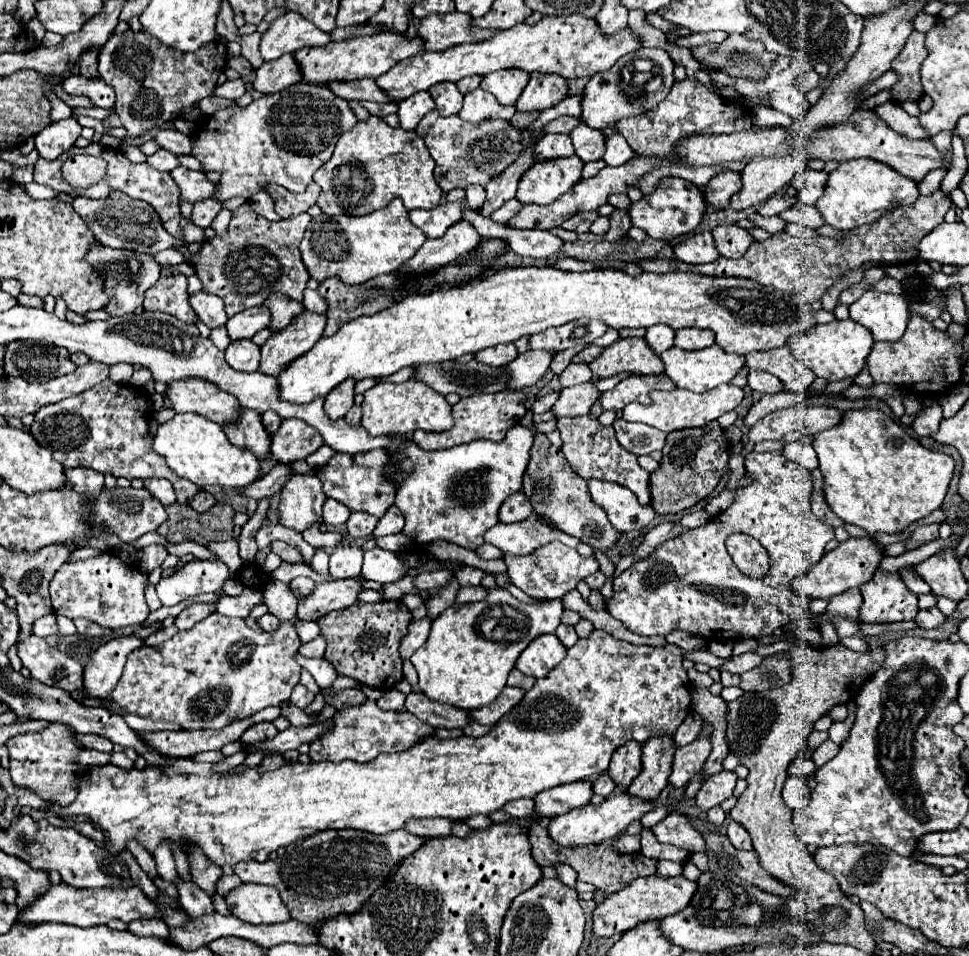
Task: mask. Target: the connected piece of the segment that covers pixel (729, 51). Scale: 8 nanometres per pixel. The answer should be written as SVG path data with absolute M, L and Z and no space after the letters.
M730 34L722 44L706 44L692 52L704 68L720 68L730 76L750 76L754 80L764 78L776 58L774 52L764 50L762 42L734 34Z

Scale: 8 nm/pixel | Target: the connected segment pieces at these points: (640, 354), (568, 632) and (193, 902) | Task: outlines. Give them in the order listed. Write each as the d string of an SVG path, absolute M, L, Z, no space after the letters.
M624 338L608 346L590 370L594 378L610 378L620 372L628 374L662 374L662 360L648 348L644 338Z
M560 624L560 626L556 628L556 632L554 632L554 634L558 636L558 640L560 640L566 648L574 646L574 644L576 644L576 640L578 640L576 630L574 630L572 626L568 626L568 624Z
M180 880L176 888L180 894L180 906L188 912L190 918L198 918L198 916L216 912L212 898L206 896L206 892L202 892L202 888L198 888L196 884L188 884L188 882Z

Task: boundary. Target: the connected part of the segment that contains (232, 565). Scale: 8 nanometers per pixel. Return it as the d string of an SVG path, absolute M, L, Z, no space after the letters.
M231 538L225 542L211 542L207 545L209 551L228 565L231 571L238 571L242 567L243 561L238 553L238 538Z

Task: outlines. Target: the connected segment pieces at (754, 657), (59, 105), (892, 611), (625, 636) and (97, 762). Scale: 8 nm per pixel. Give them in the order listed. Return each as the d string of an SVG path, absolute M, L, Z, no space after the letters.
M746 652L746 654L740 654L740 656L732 656L728 658L718 670L726 670L726 672L732 672L732 674L744 674L748 670L752 670L752 666L756 666L758 662L764 662L768 656L760 656L756 652Z
M44 88L44 94L50 98L50 102L52 102L52 110L50 110L50 120L54 122L54 120L62 120L62 118L68 118L70 114L72 114L72 110L70 110L70 106L66 106L60 98L56 98L48 88Z
M876 570L874 578L862 584L862 608L858 614L858 622L862 624L884 624L884 622L900 622L900 620L914 620L918 614L918 598L902 584L898 572L890 574L884 570Z
M590 606L590 612L586 614L586 618L594 624L594 628L598 628L598 630L606 630L606 632L610 632L614 638L626 640L626 642L634 645L662 646L662 644L666 644L666 638L662 636L646 637L630 632L630 630L624 628L618 620L614 620L606 610L596 612L596 610Z
M82 748L78 752L78 766L84 770L88 766L102 766L102 764L108 764L110 762L110 754L104 754L104 752L96 752L96 750L88 750L88 748Z

